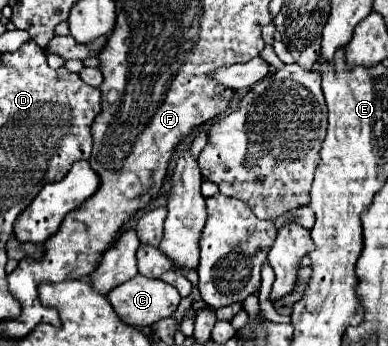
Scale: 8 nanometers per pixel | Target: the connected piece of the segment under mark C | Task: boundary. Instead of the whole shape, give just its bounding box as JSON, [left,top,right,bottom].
[107,274,181,328]

